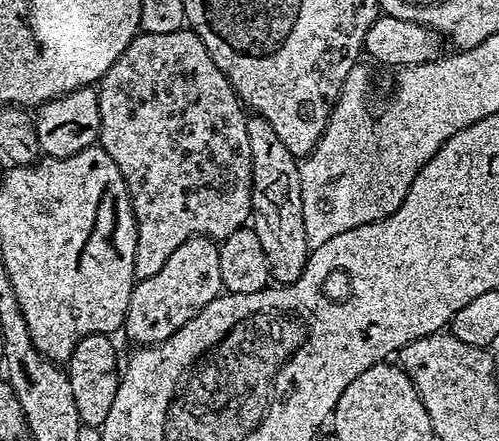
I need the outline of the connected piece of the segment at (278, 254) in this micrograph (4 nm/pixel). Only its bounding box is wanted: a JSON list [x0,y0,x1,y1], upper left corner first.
[246,114,310,285]

